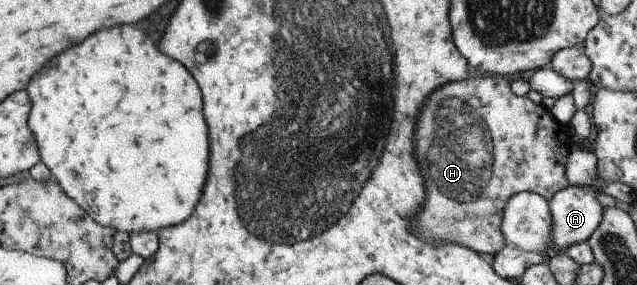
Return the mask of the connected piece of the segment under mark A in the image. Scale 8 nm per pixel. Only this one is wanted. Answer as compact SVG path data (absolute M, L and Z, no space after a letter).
M597 175L594 184L590 186L569 185L567 189L562 189L549 200L553 229L551 230L551 249L546 252L547 257L553 253L564 253L572 245L588 242L588 239L594 234L603 217L603 207L595 198L596 193L602 193L601 188L598 187L599 184L604 186Z

